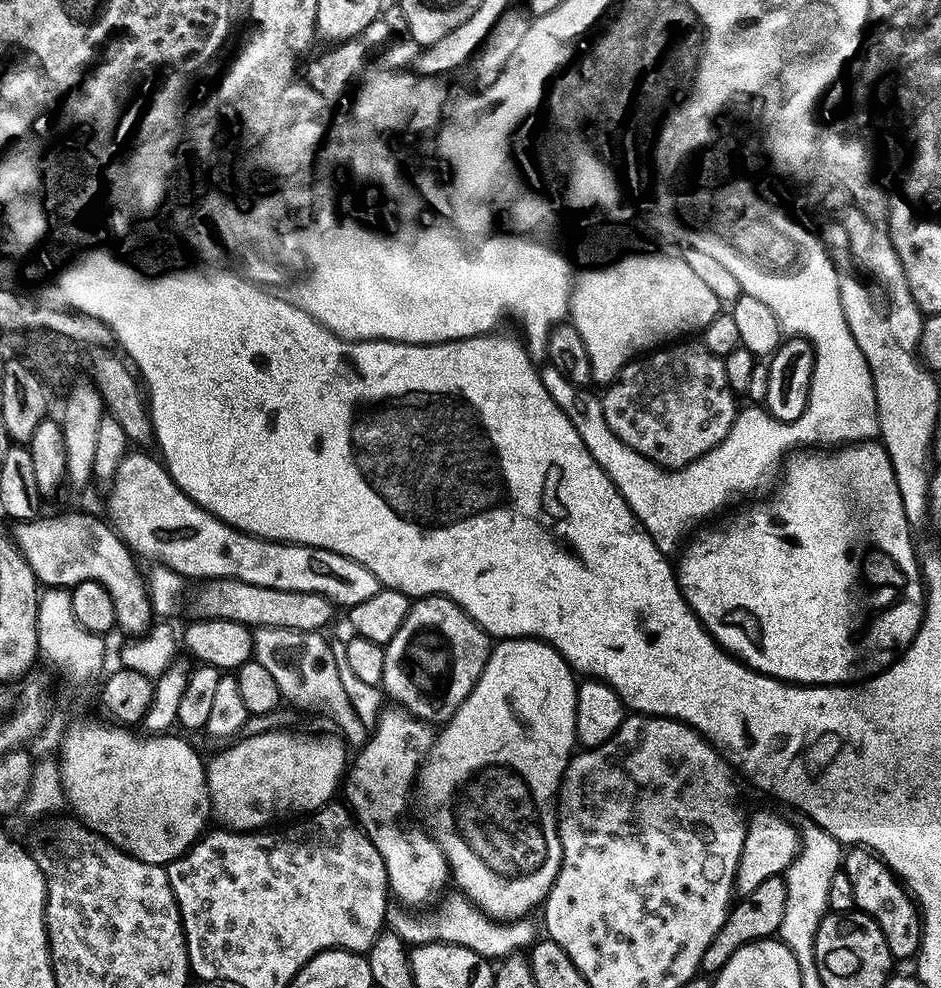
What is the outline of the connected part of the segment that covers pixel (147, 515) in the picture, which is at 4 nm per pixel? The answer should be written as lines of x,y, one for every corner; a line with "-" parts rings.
136,450
124,457
117,468
115,479
111,481
112,493
108,496
110,523
124,543
137,557
145,556
153,560
153,565
169,568
184,577
185,581
237,580
250,586
266,586
270,590
290,590
298,594
318,594
324,596
337,609
350,610
362,606
369,598
374,598
382,590
380,579
366,566
321,548
307,548
301,544
276,544
272,540
259,540
248,536
236,528
222,522
210,514
201,504
195,504
182,489
172,481
172,476
159,459
144,460
143,451

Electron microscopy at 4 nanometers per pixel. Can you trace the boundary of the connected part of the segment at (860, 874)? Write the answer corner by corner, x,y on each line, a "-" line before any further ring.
853,847
845,855
842,872
849,876
854,888
855,907
865,912
878,926
882,926
882,934
886,934
886,942
890,946
893,957
897,961
917,959
922,939
922,916
916,901
908,895
908,889
896,879
888,865
866,848

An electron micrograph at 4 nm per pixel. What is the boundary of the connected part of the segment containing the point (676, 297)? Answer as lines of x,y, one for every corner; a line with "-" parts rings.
640,252
637,256
624,256
605,268
596,268
579,277
572,291
570,322
586,342
586,354
592,363
592,378
598,385
613,384
621,370
641,354
659,349
681,338
692,338
703,333
714,318
722,314
722,303
710,290
701,269
676,252

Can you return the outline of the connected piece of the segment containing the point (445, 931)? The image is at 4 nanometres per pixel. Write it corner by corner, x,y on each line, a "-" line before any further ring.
464,904
458,905
457,908
448,908
445,912
436,912
433,916
409,914
400,910
400,913
397,916
395,913
394,916
394,924
396,920
394,932
408,946
453,944
466,950
474,950
474,954
484,957
489,962
503,962
509,956
531,949
532,945
537,943
538,935
536,936
536,928
531,924
531,919
497,922
488,919
479,908

